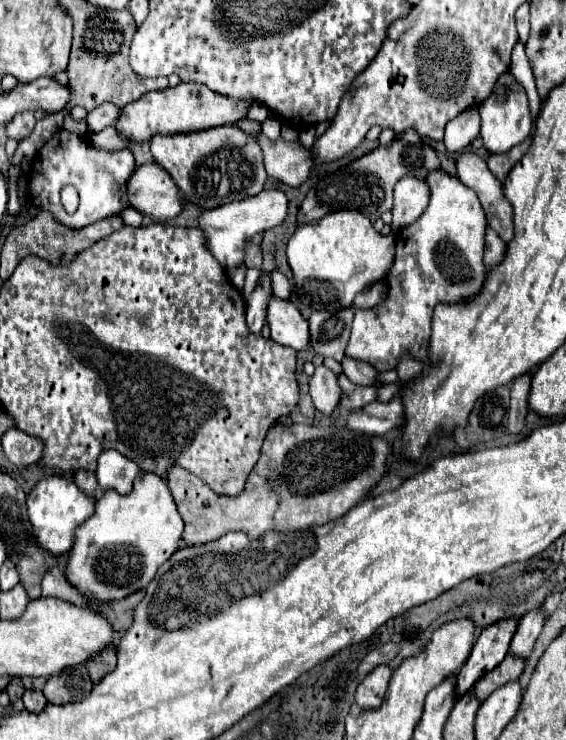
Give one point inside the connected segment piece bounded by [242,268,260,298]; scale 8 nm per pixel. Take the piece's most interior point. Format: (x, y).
(252, 275)

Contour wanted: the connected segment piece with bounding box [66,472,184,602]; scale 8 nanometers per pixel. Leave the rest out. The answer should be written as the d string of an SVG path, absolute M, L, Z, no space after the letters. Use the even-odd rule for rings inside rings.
M142 472L142 474L138 474L130 494L120 496L112 490L106 490L96 500L94 514L84 524L80 524L80 528L76 528L74 544L68 552L68 562L66 562L66 576L68 576L66 580L78 592L90 594L100 602L112 602L112 600L126 598L132 592L144 590L148 586L148 582L156 576L158 568L178 550L178 544L182 540L182 530L184 530L184 522L172 500L166 480L160 480L158 476ZM104 548L134 550L144 564L140 578L128 586L106 584L96 574L96 568L94 568L98 564L98 556L100 556L100 552L104 552Z

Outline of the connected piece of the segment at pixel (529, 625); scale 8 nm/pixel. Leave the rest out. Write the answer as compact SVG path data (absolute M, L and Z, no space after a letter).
M542 608L532 610L530 614L526 614L526 616L518 622L516 634L514 634L512 642L510 642L510 654L528 658L530 652L532 652L532 648L534 648L534 642L536 642L540 630L542 630L542 624L544 624Z

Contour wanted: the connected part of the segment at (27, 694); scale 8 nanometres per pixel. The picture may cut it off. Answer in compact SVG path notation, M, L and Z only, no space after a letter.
M32 688L24 690L22 702L24 702L26 710L30 710L30 712L40 712L48 704L48 700L44 698L44 694L40 690L32 690Z

